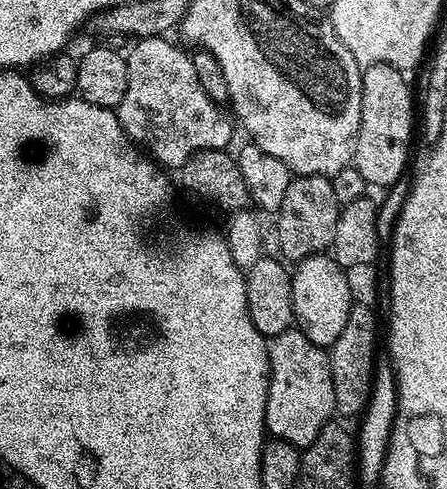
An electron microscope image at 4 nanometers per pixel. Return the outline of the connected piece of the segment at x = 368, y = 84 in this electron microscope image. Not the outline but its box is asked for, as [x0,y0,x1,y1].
[352,64,414,189]

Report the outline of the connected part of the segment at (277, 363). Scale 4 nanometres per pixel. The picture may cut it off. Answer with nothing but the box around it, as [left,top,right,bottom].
[264,326,335,450]

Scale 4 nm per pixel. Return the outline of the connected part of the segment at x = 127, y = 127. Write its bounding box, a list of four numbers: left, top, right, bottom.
[114,36,234,170]

